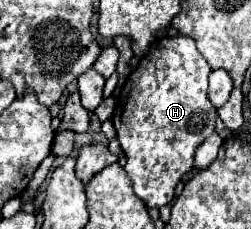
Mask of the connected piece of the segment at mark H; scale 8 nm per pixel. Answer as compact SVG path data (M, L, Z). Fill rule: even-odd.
M182 34L156 38L146 56L138 62L138 66L126 78L120 94L116 96L116 110L112 116L112 124L116 128L116 138L126 156L126 172L134 182L134 192L140 196L146 206L160 208L172 202L176 184L182 176L192 170L196 148L214 132L214 124L218 118L218 110L208 100L208 74L210 64L198 52L192 38Z

